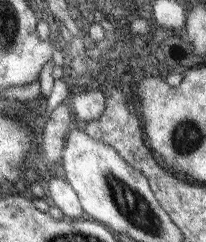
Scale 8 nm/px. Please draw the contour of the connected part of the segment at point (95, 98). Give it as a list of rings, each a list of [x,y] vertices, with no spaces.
[[[85,88],[83,92],[73,92],[68,104],[75,120],[89,122],[102,116],[106,108],[103,89]]]

